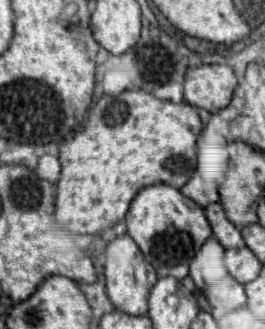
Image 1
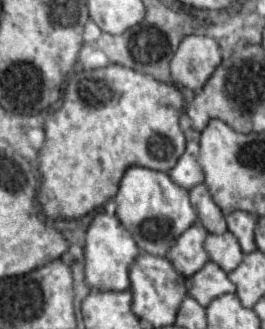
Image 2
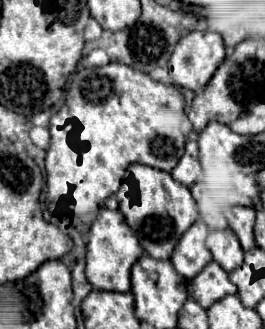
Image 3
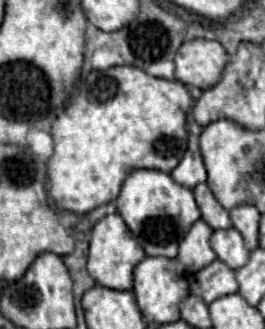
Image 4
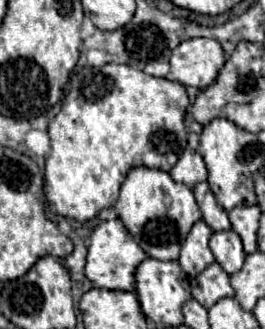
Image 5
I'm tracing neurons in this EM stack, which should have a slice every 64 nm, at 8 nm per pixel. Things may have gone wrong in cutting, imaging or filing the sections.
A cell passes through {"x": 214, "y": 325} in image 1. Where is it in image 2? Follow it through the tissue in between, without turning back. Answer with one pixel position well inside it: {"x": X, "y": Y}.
{"x": 191, "y": 317}

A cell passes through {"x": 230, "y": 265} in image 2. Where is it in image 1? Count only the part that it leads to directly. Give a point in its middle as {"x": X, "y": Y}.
{"x": 242, "y": 264}

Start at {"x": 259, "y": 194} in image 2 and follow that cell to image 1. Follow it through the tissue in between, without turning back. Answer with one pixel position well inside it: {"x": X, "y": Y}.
{"x": 241, "y": 171}

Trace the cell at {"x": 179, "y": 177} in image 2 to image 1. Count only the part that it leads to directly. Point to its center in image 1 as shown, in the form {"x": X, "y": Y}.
{"x": 203, "y": 191}

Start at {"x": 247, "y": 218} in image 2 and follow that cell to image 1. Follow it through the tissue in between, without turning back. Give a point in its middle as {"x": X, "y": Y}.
{"x": 258, "y": 240}

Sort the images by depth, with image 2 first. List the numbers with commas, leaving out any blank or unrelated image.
2, 3, 5, 4, 1

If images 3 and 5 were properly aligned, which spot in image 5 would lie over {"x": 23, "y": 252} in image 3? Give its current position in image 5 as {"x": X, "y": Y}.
{"x": 23, "y": 249}

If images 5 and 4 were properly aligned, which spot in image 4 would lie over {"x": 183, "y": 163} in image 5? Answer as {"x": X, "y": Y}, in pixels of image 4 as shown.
{"x": 182, "y": 166}

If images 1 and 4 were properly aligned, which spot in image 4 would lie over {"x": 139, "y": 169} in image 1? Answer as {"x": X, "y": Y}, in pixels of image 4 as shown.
{"x": 132, "y": 150}

